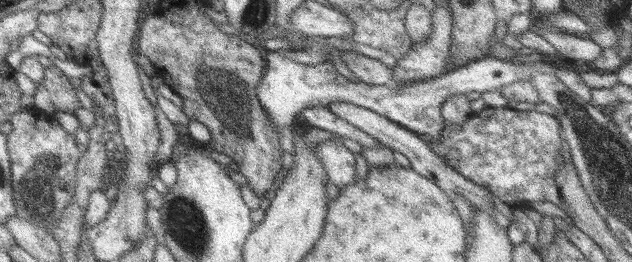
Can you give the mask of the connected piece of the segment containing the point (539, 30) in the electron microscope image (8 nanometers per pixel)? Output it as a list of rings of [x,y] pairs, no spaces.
[[[545,23],[533,26],[534,32],[543,37],[560,55],[572,60],[592,62],[600,56],[603,48],[595,44],[591,39],[554,30]]]

